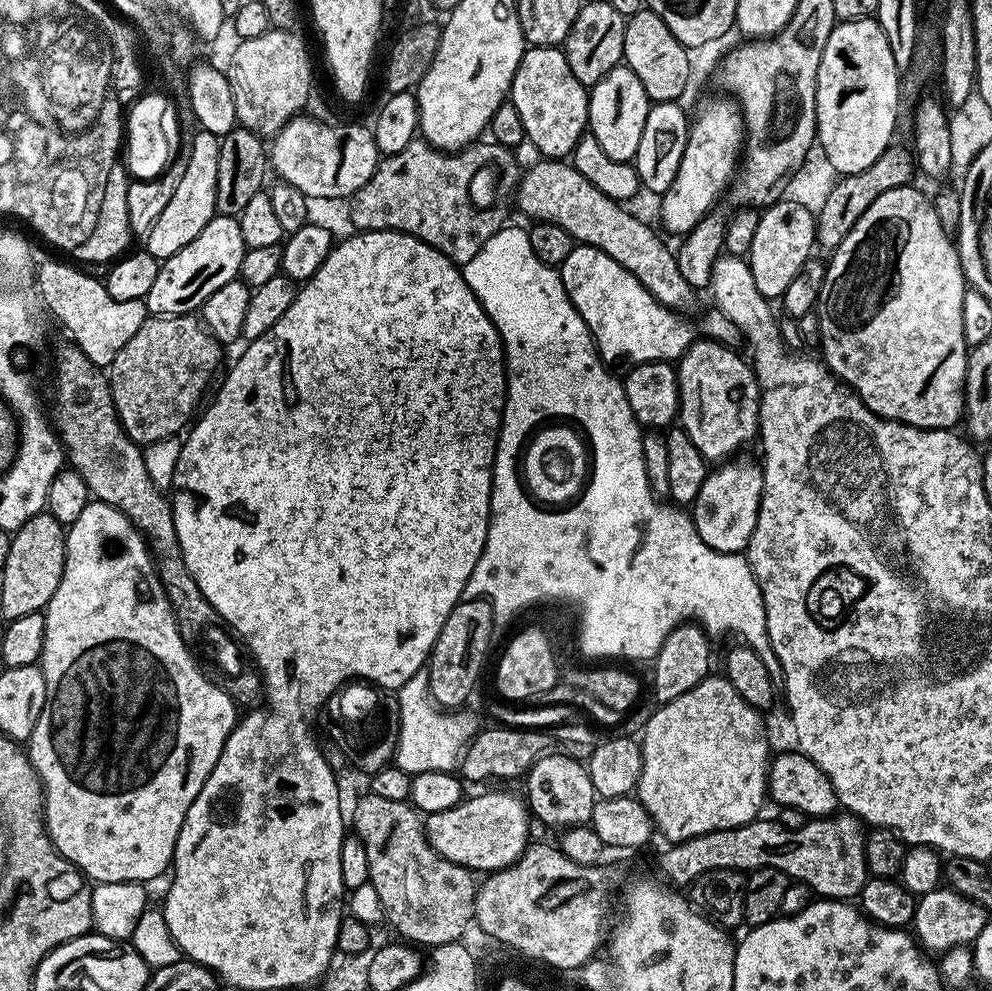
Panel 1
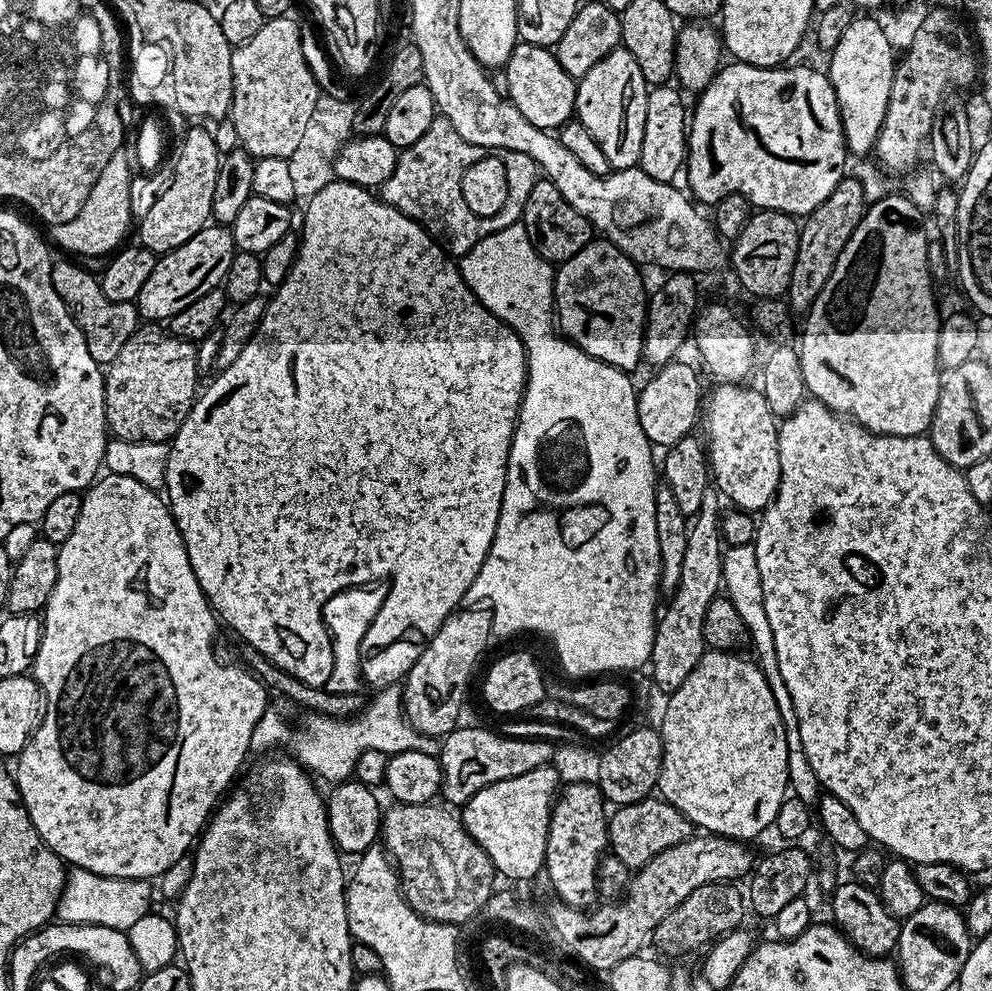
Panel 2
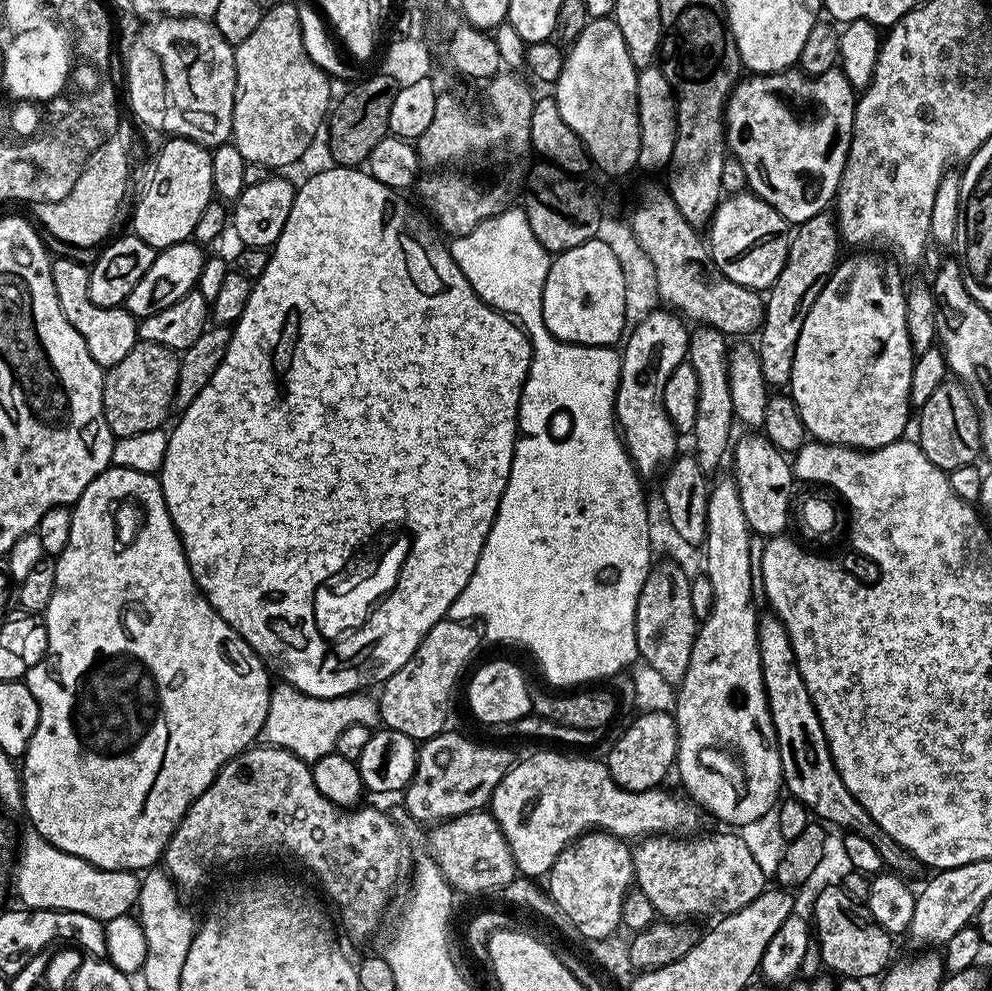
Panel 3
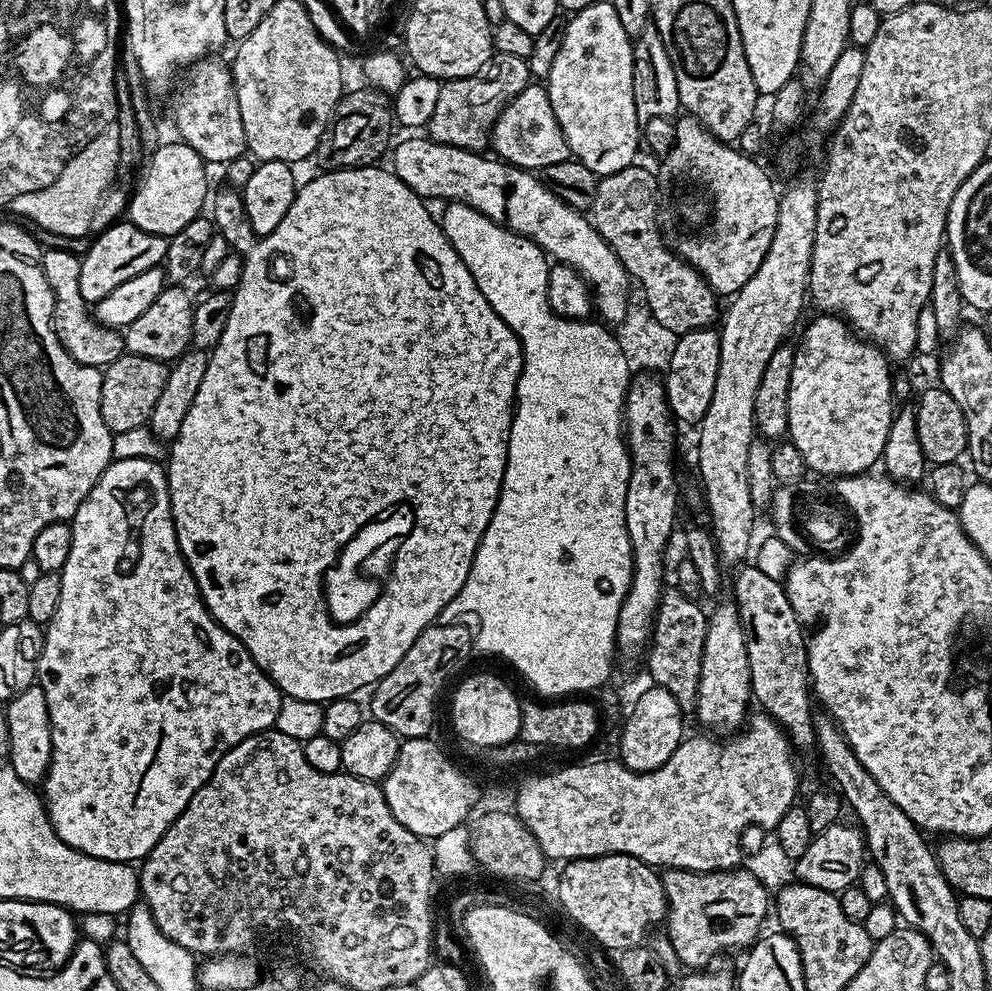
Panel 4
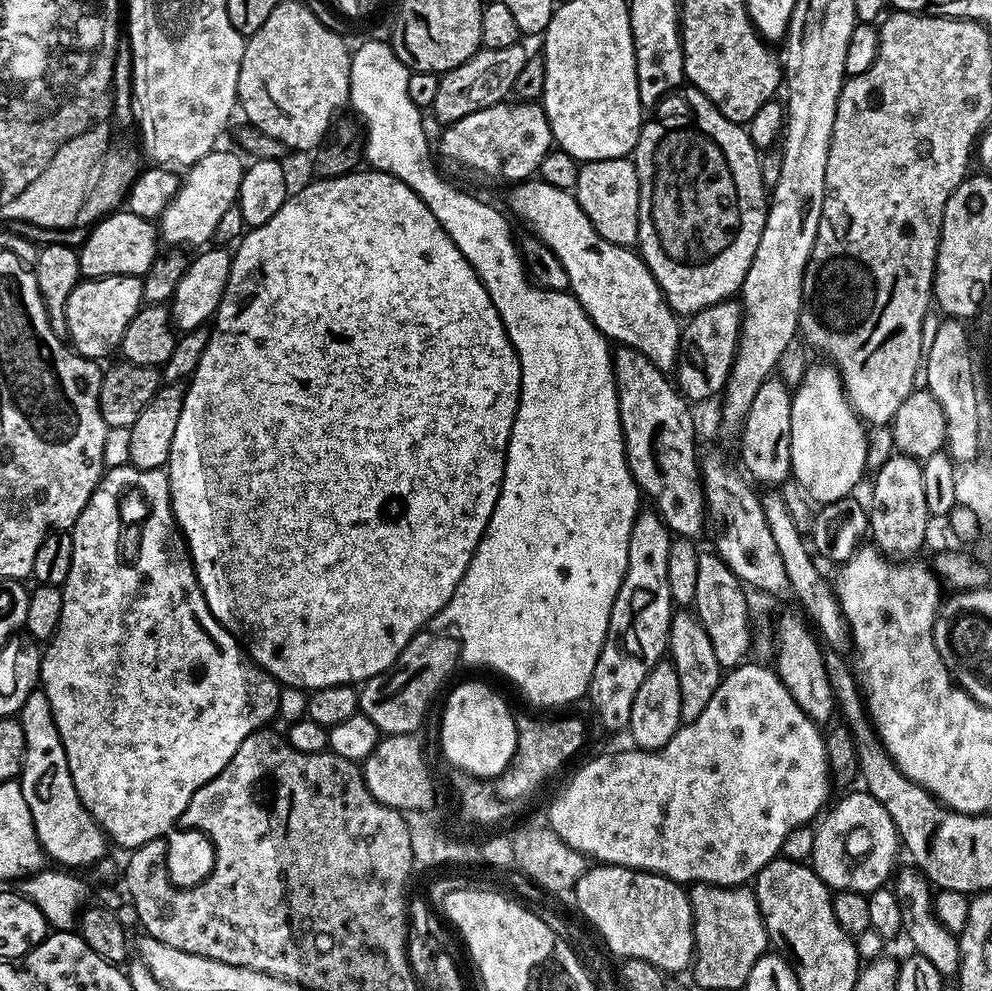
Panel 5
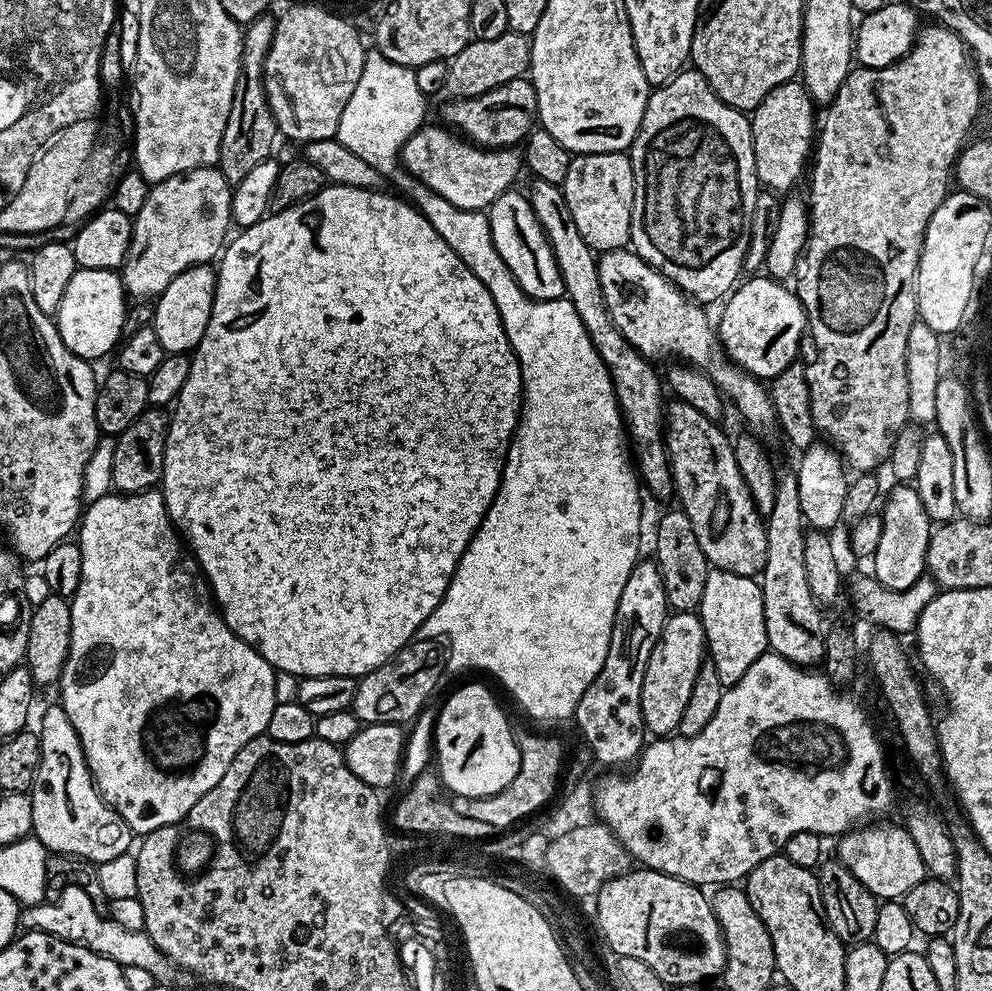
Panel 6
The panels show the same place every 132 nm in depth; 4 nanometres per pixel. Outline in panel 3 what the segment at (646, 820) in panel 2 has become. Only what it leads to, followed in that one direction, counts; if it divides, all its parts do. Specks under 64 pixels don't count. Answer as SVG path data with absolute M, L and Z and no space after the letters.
M720 831L724 832L716 832L713 836L697 835L696 841L676 834L650 836L639 841L640 852L638 848L632 858L632 875L639 891L644 892L653 904L657 917L668 922L688 922L691 916L729 916L731 912L742 910L742 906L754 902L754 898L764 892L764 868L756 861L751 846L740 837L743 835L735 831Z

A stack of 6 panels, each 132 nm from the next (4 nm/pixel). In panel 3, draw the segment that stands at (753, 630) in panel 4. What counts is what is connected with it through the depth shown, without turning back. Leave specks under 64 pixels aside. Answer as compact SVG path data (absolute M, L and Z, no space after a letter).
M774 614L767 615L761 615L757 621L759 660L763 668L763 686L767 694L771 722L775 728L776 744L782 762L783 785L787 793L805 805L819 821L830 826L834 824L843 831L860 833L873 843L889 871L909 882L916 881L924 871L924 865L870 818L865 807L850 794L850 790L842 782L829 752L828 740L822 730L816 707L813 706L809 691L802 681L785 626Z

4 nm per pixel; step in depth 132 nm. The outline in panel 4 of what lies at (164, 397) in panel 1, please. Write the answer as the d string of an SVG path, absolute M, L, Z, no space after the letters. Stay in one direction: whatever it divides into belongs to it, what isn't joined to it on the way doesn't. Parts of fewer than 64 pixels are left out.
M131 354L119 356L103 369L100 409L102 422L106 422L112 433L134 430L135 427L147 425L150 410L154 410L154 405L162 395L162 386L166 386L168 369L169 365L163 360Z

